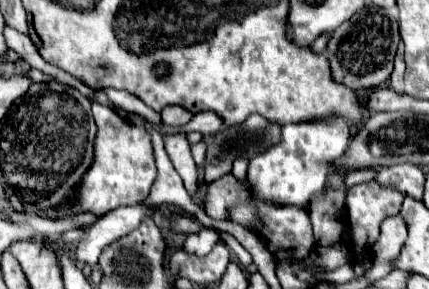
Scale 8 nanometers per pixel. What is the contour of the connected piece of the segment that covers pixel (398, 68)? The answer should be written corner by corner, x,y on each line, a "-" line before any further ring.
402,46
396,54
396,60
394,60
394,72
392,72
392,78
390,78
390,88
398,94
404,94
404,54
402,54

